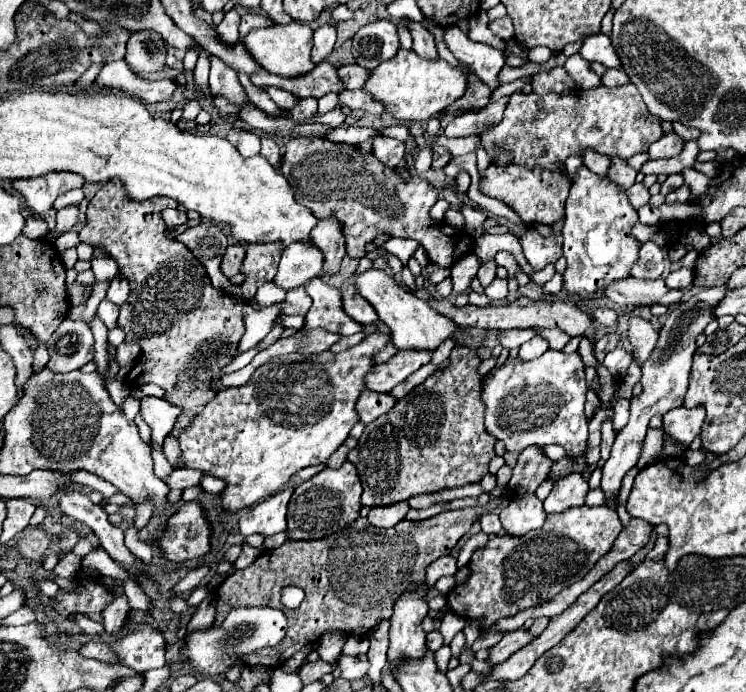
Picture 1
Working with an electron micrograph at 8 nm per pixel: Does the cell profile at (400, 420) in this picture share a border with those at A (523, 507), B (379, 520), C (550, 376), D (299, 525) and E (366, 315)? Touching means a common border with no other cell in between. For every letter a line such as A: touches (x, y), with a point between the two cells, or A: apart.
A: apart
B: touches (389, 504)
C: touches (484, 415)
D: touches (359, 479)
E: apart

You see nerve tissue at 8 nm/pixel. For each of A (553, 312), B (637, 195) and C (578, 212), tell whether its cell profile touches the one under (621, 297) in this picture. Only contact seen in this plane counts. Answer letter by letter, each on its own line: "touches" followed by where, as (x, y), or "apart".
A: apart
B: apart
C: touches (611, 281)

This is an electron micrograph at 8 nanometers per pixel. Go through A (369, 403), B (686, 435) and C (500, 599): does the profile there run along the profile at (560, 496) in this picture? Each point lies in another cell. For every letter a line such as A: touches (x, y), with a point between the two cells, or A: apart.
A: apart
B: apart
C: touches (565, 510)

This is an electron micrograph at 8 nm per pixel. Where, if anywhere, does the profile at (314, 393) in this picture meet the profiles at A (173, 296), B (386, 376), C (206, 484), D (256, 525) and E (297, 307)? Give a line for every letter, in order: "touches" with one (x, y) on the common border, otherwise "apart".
A: touches (186, 425)
B: touches (366, 375)
C: touches (219, 479)
D: touches (270, 496)
E: apart

